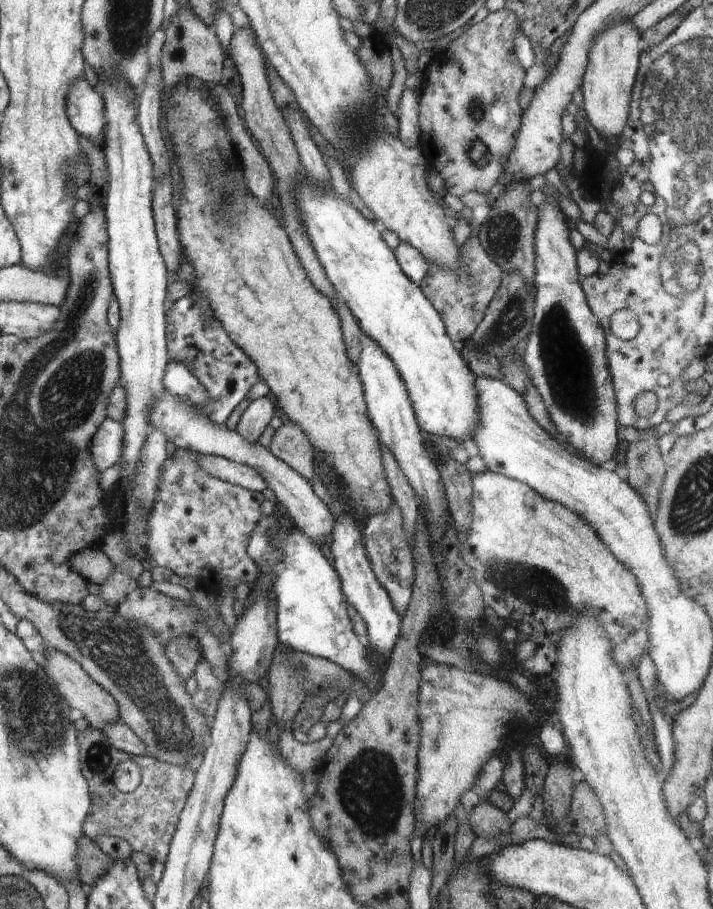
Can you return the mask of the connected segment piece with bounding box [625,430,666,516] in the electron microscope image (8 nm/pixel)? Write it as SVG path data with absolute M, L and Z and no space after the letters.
M652 430L644 432L644 441L633 444L626 455L627 483L643 498L649 515L656 516L666 468Z

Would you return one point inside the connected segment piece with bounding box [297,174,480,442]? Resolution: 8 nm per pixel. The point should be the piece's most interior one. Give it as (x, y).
(392, 310)

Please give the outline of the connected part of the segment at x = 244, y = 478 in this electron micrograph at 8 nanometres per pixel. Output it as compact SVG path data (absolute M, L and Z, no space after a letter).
M200 454L198 462L211 475L216 475L226 482L231 482L246 490L262 493L262 490L268 487L268 483L258 470L247 464L237 463L215 455Z

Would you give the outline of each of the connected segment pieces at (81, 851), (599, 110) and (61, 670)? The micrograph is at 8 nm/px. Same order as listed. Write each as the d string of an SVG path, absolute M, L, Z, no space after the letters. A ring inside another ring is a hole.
M86 835L79 838L79 848L75 858L78 863L78 870L75 874L81 884L87 888L92 888L97 878L101 877L114 861Z
M628 20L611 25L610 28L595 35L588 49L587 67L579 91L583 95L582 108L586 120L592 123L604 140L610 136L619 138L626 126L631 94L639 69L641 52L638 50L638 42L640 32L636 30L632 20Z
M50 649L45 652L45 663L42 666L43 672L48 680L52 682L57 694L64 701L68 711L82 712L84 718L89 721L89 726L100 730L112 721L119 720L119 710L116 700L112 698L97 682L94 682L88 673L76 662L63 652Z

